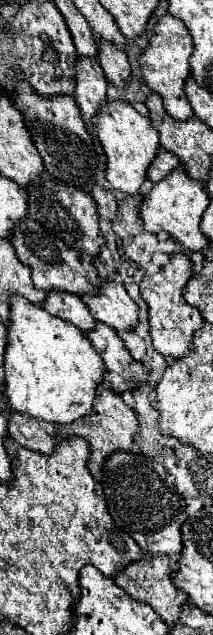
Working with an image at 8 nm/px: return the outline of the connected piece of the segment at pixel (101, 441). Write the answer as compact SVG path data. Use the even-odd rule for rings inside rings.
M100 384L98 392L102 392L102 396L96 396L96 400L94 400L96 406L92 408L92 412L88 416L56 428L56 436L58 438L82 436L88 442L88 446L90 446L88 470L90 470L90 474L96 480L100 480L100 470L102 470L102 464L104 464L104 454L110 454L112 450L130 450L132 444L134 444L134 432L140 430L136 412L125 404L118 392L110 390L106 384ZM104 392L108 392L108 394L104 394Z

